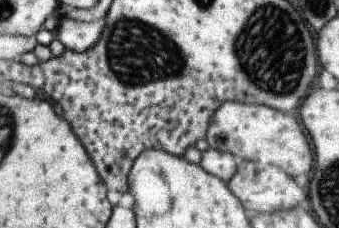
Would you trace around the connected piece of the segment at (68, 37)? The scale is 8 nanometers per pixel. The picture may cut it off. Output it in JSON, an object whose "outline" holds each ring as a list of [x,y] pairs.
{"outline":[[[107,17],[102,21],[82,22],[72,21],[64,18],[58,22],[58,28],[55,30],[56,39],[58,39],[67,50],[78,53],[91,51],[94,45],[98,45],[104,27],[106,27]]]}

